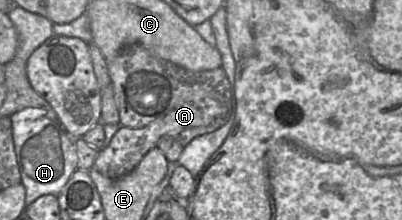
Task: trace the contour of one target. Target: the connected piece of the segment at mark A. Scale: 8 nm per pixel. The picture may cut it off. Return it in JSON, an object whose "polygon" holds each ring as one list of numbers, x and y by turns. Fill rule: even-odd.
{"polygon":[[134,44,124,47,110,62,108,62,108,68,116,106,119,111,120,126,123,127,120,127,113,135,110,143,98,152,93,167,102,175,110,179,118,179,132,172,140,163,145,154,154,147,159,148,164,153,166,159,169,162,175,162,178,160,181,152,191,142,191,140,215,132,217,129,228,123,230,120,233,120,234,118,235,99,233,95,233,87,231,87,229,79,222,67,209,71,190,71,169,61,157,58,141,45]]}

